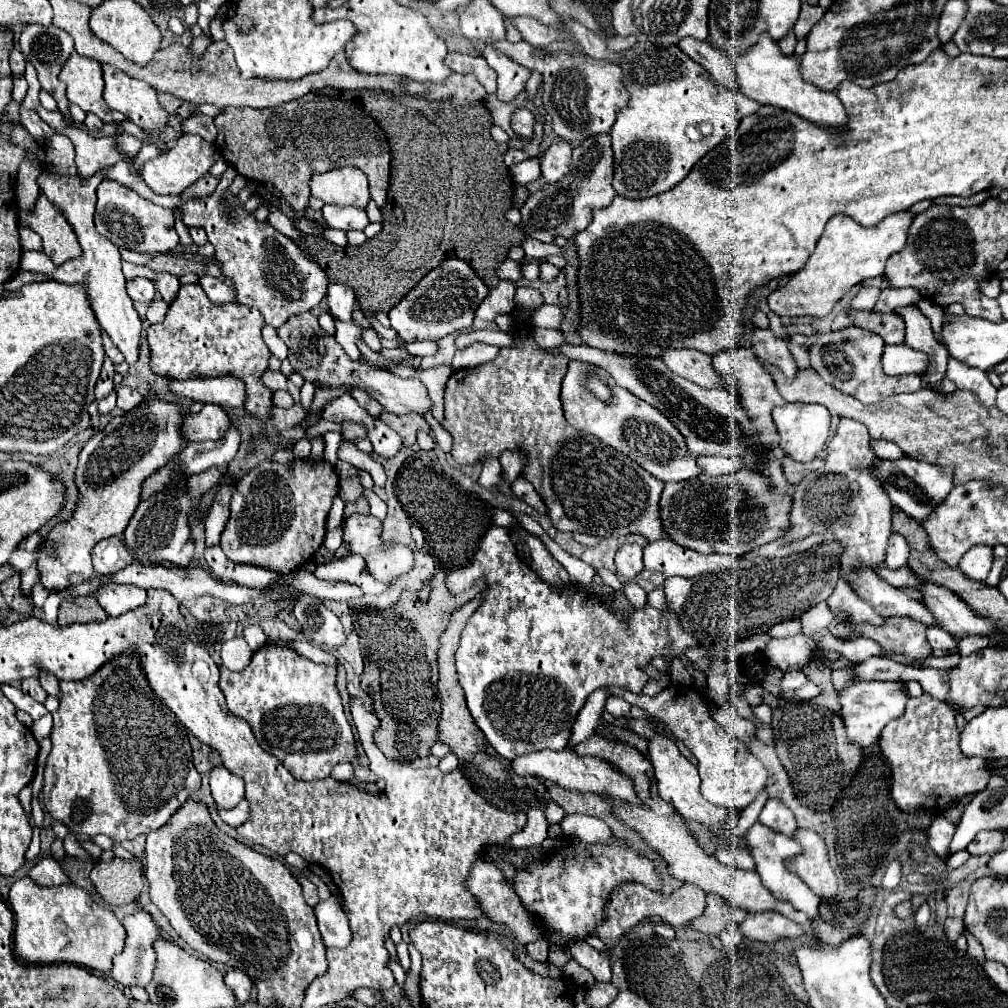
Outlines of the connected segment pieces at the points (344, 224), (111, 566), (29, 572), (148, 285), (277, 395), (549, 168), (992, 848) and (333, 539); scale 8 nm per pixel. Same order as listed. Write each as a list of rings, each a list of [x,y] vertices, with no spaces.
[[[325,204],[321,208],[321,216],[325,224],[331,228],[345,228],[345,230],[363,230],[369,224],[367,212],[363,208],[353,208],[353,206],[335,206],[335,204]]]
[[[105,538],[93,546],[93,566],[97,574],[115,574],[117,570],[129,566],[133,556],[125,550],[121,538]]]
[[[31,566],[27,570],[21,572],[21,590],[27,598],[31,598],[31,586],[39,582],[39,572],[37,572],[37,566]]]
[[[131,278],[131,280],[127,280],[125,288],[127,288],[129,298],[135,302],[153,302],[155,292],[157,292],[155,284],[147,278]]]
[[[277,390],[273,392],[273,406],[279,406],[279,408],[289,408],[293,406],[293,398],[286,390]]]
[[[565,140],[553,142],[549,150],[541,156],[541,176],[547,178],[547,182],[557,182],[569,172],[569,160],[571,160],[571,146]]]
[[[1001,830],[979,832],[979,834],[975,836],[975,840],[969,842],[967,850],[969,850],[973,856],[981,856],[981,854],[997,854],[997,852],[1001,850],[1003,836],[1005,836],[1005,832],[1001,832]]]
[[[342,526],[333,530],[327,530],[325,533],[323,545],[330,551],[336,551],[343,543],[342,535]]]

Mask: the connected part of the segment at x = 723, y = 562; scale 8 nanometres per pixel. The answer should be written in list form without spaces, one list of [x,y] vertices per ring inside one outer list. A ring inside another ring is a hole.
[[[669,538],[649,542],[645,548],[645,568],[651,572],[661,572],[665,576],[683,576],[695,578],[707,572],[721,572],[733,566],[731,556],[721,554],[697,554],[693,550],[685,550]]]

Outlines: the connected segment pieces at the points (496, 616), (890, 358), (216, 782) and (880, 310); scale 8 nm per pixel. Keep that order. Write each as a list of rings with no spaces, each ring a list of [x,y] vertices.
[[[491,526],[481,542],[479,542],[479,548],[477,552],[473,554],[471,562],[467,566],[443,566],[447,568],[447,588],[449,592],[457,594],[457,592],[463,592],[467,590],[469,586],[473,586],[475,580],[479,578],[485,578],[487,580],[487,598],[483,600],[483,604],[477,608],[477,612],[469,618],[467,626],[463,628],[461,632],[461,642],[459,642],[459,648],[455,652],[455,660],[457,660],[457,676],[459,676],[459,684],[465,692],[465,698],[467,698],[467,706],[471,710],[471,716],[475,718],[477,726],[483,730],[485,738],[489,740],[489,744],[507,760],[513,760],[513,758],[519,758],[521,754],[527,754],[527,752],[535,752],[535,750],[563,750],[567,748],[567,740],[569,740],[569,734],[571,734],[571,724],[575,722],[575,716],[577,712],[583,708],[587,696],[591,692],[595,692],[597,688],[601,686],[621,686],[629,692],[641,692],[643,686],[647,684],[647,674],[643,674],[643,666],[649,664],[651,658],[655,656],[667,656],[667,658],[677,658],[681,656],[687,648],[695,648],[697,642],[693,636],[685,634],[685,630],[681,628],[681,622],[677,618],[677,614],[661,614],[659,610],[651,608],[647,604],[645,610],[635,610],[631,614],[613,614],[611,610],[607,610],[597,598],[593,596],[587,596],[585,602],[581,602],[581,588],[577,586],[565,586],[565,588],[551,588],[549,584],[545,584],[519,556],[517,556],[517,550],[509,538],[509,530],[507,528],[501,528],[501,526]]]
[[[897,344],[885,346],[883,350],[883,370],[887,376],[901,376],[901,374],[925,374],[927,370],[927,354],[913,350],[911,346]]]
[[[215,768],[211,772],[211,794],[219,808],[231,810],[243,800],[243,780],[231,774],[227,768]]]
[[[885,288],[881,290],[881,296],[873,308],[873,312],[877,314],[891,314],[893,310],[907,306],[907,304],[915,304],[917,300],[921,300],[921,294],[917,294],[919,290],[913,288]]]

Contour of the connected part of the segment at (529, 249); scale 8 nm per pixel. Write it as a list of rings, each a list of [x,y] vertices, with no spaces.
[[[531,238],[523,242],[523,250],[525,250],[525,256],[535,258],[535,260],[543,260],[549,254],[561,254],[559,246],[555,246],[555,244],[543,244],[543,242],[537,242],[537,240],[531,240]]]

